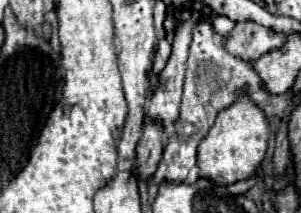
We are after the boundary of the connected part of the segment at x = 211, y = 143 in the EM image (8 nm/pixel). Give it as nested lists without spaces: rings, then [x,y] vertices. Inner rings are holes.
[[[241,91],[239,99],[217,115],[207,137],[199,143],[197,149],[197,165],[201,169],[199,177],[205,177],[215,185],[231,185],[253,177],[267,153],[267,137],[269,123],[265,121],[265,115],[245,95],[245,91]]]

